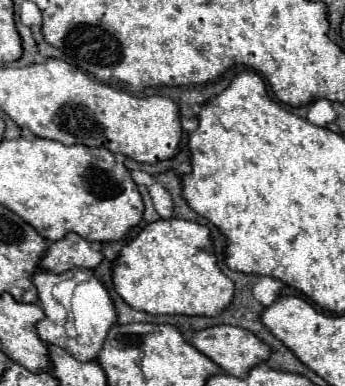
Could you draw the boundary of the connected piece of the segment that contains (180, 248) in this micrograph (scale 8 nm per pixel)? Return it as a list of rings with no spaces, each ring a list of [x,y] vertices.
[[[167,219],[147,225],[121,249],[113,265],[115,291],[139,311],[151,315],[221,315],[233,301],[235,283],[219,269],[211,233],[205,225]]]

